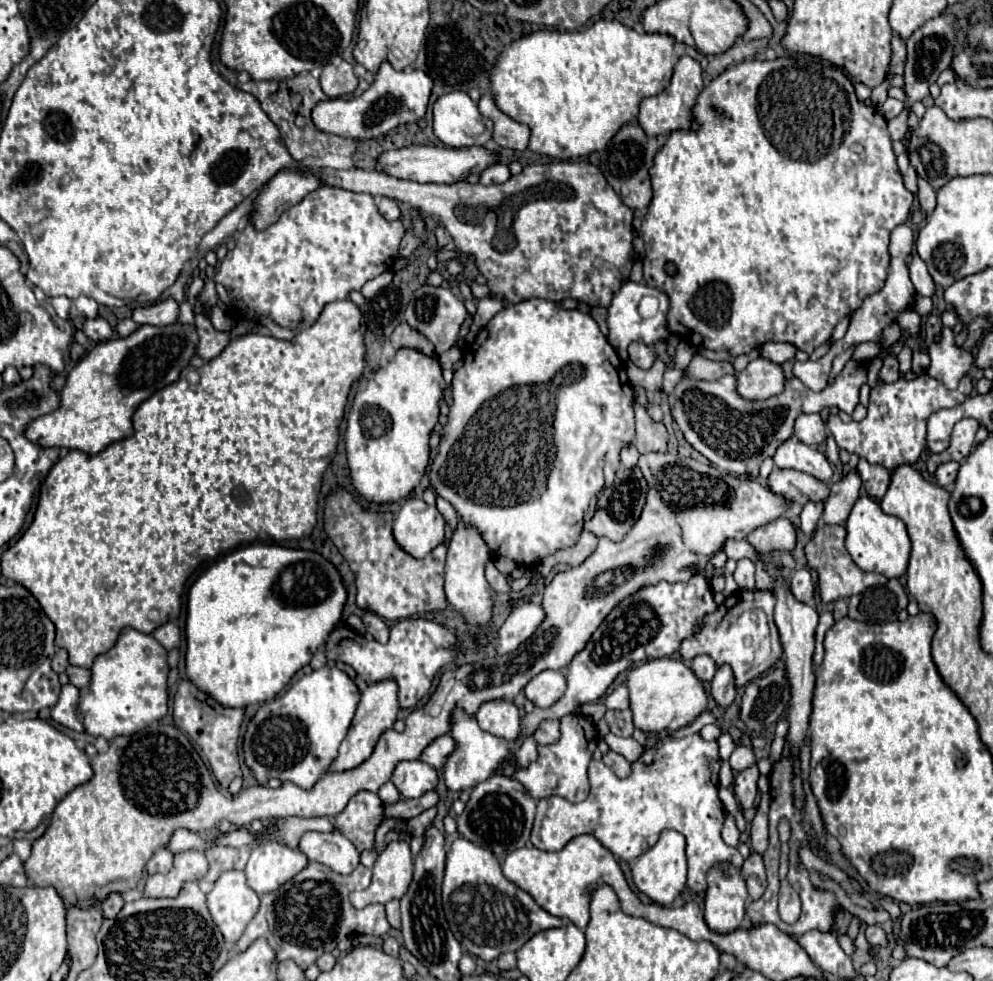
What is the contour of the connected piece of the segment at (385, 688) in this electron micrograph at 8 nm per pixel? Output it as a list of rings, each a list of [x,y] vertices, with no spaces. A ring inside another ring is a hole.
[[[382,680],[382,682],[368,684],[368,688],[362,692],[362,700],[358,704],[358,710],[356,710],[356,716],[354,716],[352,726],[348,730],[348,736],[344,738],[344,742],[340,746],[340,752],[338,752],[338,758],[332,762],[328,772],[344,772],[344,770],[356,768],[366,758],[370,758],[378,738],[388,728],[392,728],[392,724],[396,722],[398,710],[400,710],[400,704],[398,704],[398,684],[394,680]]]

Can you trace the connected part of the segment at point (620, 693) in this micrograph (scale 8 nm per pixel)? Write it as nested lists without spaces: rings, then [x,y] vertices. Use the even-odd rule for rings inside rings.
[[[618,686],[612,694],[608,694],[606,698],[606,706],[612,710],[626,710],[628,704],[628,688],[626,686]]]

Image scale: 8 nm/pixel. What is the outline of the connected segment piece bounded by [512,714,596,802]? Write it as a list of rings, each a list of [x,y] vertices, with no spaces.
[[[568,714],[560,720],[560,740],[550,746],[540,746],[540,756],[536,762],[512,774],[534,800],[562,796],[570,802],[582,802],[588,798],[590,784],[588,784],[588,764],[592,760],[592,752],[596,748],[596,732],[594,724],[582,714]]]

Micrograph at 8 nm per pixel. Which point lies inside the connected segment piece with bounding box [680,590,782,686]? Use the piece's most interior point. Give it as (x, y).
(735, 633)

